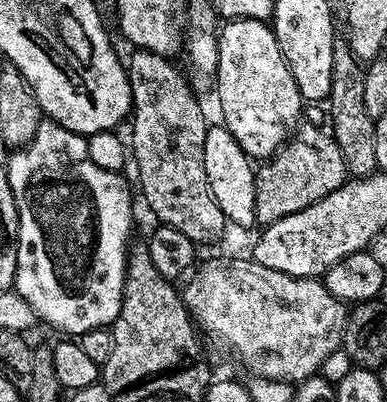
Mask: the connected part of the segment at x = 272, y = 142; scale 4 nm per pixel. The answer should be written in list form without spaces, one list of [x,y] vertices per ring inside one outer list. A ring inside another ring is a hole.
[[[238,17],[235,21],[226,21],[222,30],[217,30],[218,38],[218,105],[222,108],[221,124],[235,137],[251,159],[268,159],[281,145],[290,140],[295,129],[303,120],[304,102],[292,79],[292,71],[276,43],[273,28],[260,19]]]

